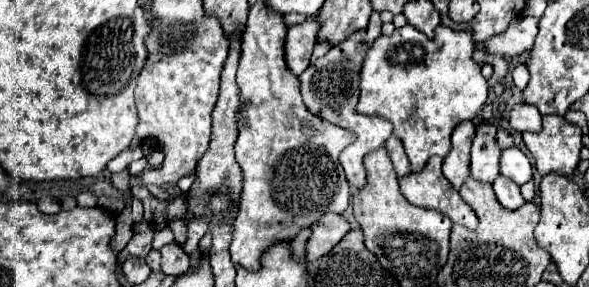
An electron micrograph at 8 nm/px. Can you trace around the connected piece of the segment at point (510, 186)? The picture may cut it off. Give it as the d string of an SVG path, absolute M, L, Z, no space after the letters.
M505 176L495 178L493 190L495 190L495 196L497 196L497 200L499 200L499 204L501 204L503 208L517 210L517 208L521 208L521 206L525 204L519 188L517 188L513 182L509 182L509 178L505 178Z

